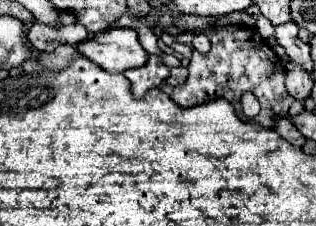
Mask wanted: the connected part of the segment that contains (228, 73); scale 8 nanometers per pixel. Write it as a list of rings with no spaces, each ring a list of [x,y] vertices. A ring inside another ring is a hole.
[[[226,26],[222,28],[222,38],[210,38],[212,48],[208,54],[200,54],[198,50],[192,52],[190,64],[188,64],[188,80],[180,86],[174,86],[172,100],[178,106],[190,108],[214,98],[226,98],[240,120],[250,120],[254,124],[272,128],[274,126],[274,116],[286,116],[290,104],[294,98],[288,96],[284,80],[286,80],[286,68],[280,62],[280,58],[274,54],[274,50],[264,42],[264,38],[256,30],[246,30],[246,28],[234,28]],[[244,92],[254,92],[262,110],[256,118],[248,118],[242,112],[240,106],[240,96]]]

